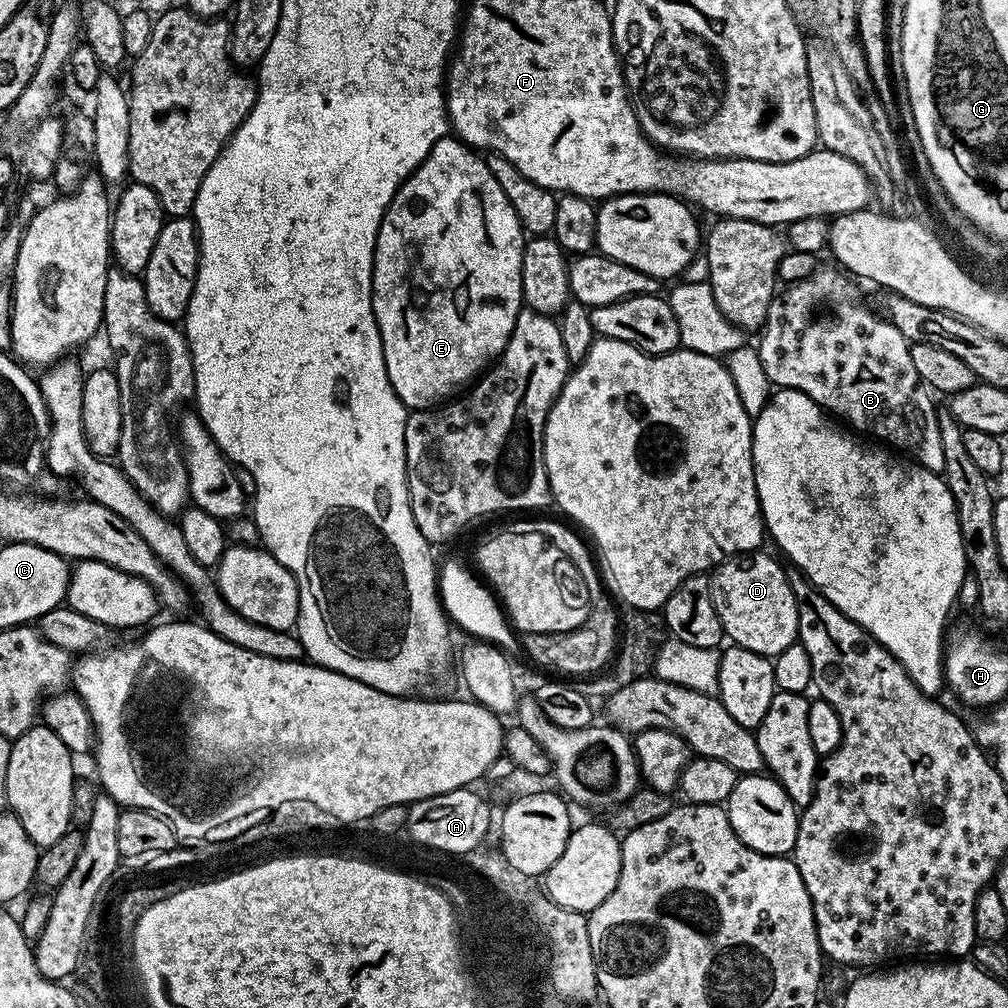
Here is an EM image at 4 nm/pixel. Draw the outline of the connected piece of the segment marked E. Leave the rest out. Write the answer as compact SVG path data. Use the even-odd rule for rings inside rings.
M455 135L443 136L426 154L422 163L401 182L400 189L394 194L376 235L372 267L372 309L382 338L386 374L390 378L390 386L394 386L394 394L398 394L405 408L423 410L451 401L457 394L463 393L470 382L475 381L493 361L502 355L522 307L520 271L525 243L526 233L520 227L518 214L514 214L514 206L510 206L510 198L502 194L502 186L498 186L494 174L490 174L487 159L479 151L469 148Z

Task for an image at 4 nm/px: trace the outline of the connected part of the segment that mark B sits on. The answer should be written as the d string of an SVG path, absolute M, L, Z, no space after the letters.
M817 266L805 280L789 283L785 292L784 289L777 291L768 304L764 327L759 333L758 351L762 366L766 366L769 385L777 389L793 388L806 394L825 412L839 418L857 433L867 434L891 446L926 470L943 473L938 408L932 405L934 396L928 385L921 380L918 370L914 370L910 341L892 325L891 320L867 312L856 301L853 277L839 267L831 267Z

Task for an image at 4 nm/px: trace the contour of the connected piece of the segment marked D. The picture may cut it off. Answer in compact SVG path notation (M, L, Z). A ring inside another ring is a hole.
M757 550L727 557L711 573L710 594L714 598L714 610L718 610L725 637L735 647L775 658L797 643L800 635L798 602L789 573L784 573L785 565L781 564L767 556L764 550Z

